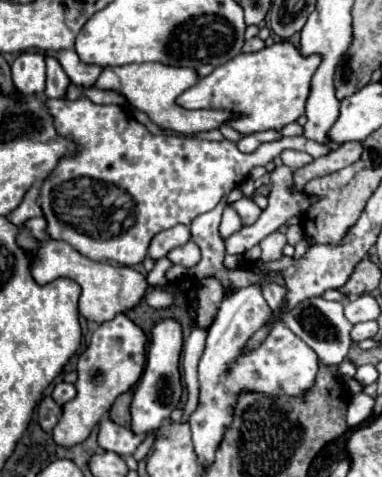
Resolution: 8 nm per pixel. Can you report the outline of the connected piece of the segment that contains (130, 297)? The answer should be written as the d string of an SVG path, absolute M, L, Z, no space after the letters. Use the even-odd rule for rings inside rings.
M22 230L18 236L20 246L26 250L36 250L36 260L32 262L32 276L38 284L48 284L56 280L58 276L68 276L74 282L82 286L82 296L80 296L80 312L84 318L92 322L108 322L116 314L124 314L126 310L132 310L134 306L140 304L140 300L148 292L148 282L146 276L142 276L138 270L128 268L128 266L112 266L110 262L96 262L68 246L68 242L60 240L50 240L42 242L40 246L34 242L34 238Z

